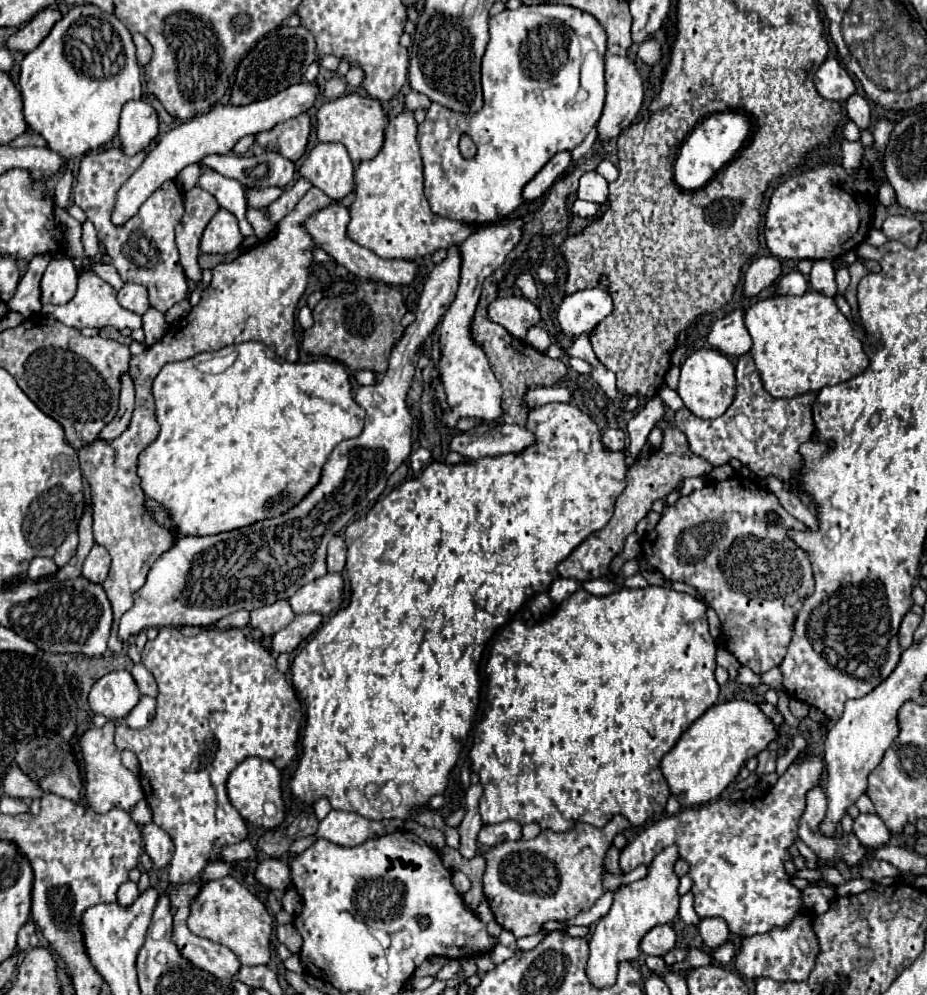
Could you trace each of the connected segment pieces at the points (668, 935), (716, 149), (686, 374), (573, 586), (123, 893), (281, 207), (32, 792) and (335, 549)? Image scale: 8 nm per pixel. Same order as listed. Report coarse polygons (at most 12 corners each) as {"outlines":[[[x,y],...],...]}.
{"outlines":[[[669,924],[651,928],[641,940],[647,956],[665,956],[675,948]],[[711,114],[675,160],[683,190],[705,186],[743,148],[751,122]],[[691,350],[677,394],[697,418],[719,418],[735,398],[735,366]],[[559,578],[549,590],[553,604],[561,604],[575,590],[581,590],[581,584],[575,580]],[[135,882],[117,890],[117,904],[131,906],[139,898]],[[297,178],[293,186],[267,208],[277,224],[297,206],[313,184]],[[17,766],[7,770],[3,790],[19,800],[35,800],[47,794]],[[335,536],[327,550],[329,572],[345,568],[345,540]]]}

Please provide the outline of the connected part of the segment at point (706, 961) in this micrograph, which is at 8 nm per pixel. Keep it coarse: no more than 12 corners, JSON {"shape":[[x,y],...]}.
{"shape":[[689,948],[687,960],[673,964],[675,970],[709,966],[711,956]]}

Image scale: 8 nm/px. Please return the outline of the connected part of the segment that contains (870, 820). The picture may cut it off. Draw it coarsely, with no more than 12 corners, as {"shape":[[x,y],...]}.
{"shape":[[859,814],[853,834],[867,848],[889,842],[889,828],[877,814]]}

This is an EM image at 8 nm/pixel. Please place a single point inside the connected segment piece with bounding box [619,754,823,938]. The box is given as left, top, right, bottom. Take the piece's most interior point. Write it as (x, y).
(736, 853)

